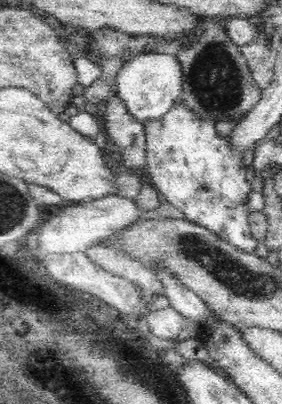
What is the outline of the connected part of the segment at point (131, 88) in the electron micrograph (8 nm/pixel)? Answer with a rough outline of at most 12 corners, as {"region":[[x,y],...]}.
{"region":[[176,56],[132,58],[116,91],[140,124],[178,102],[183,73]]}

